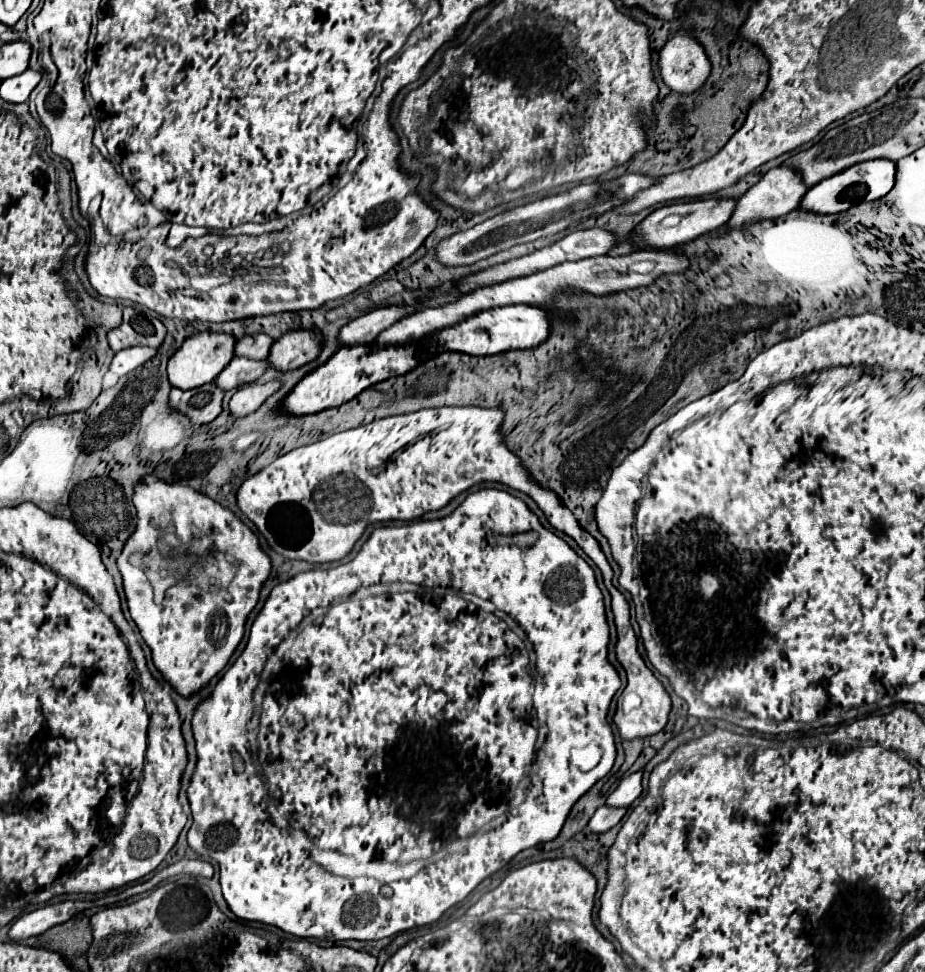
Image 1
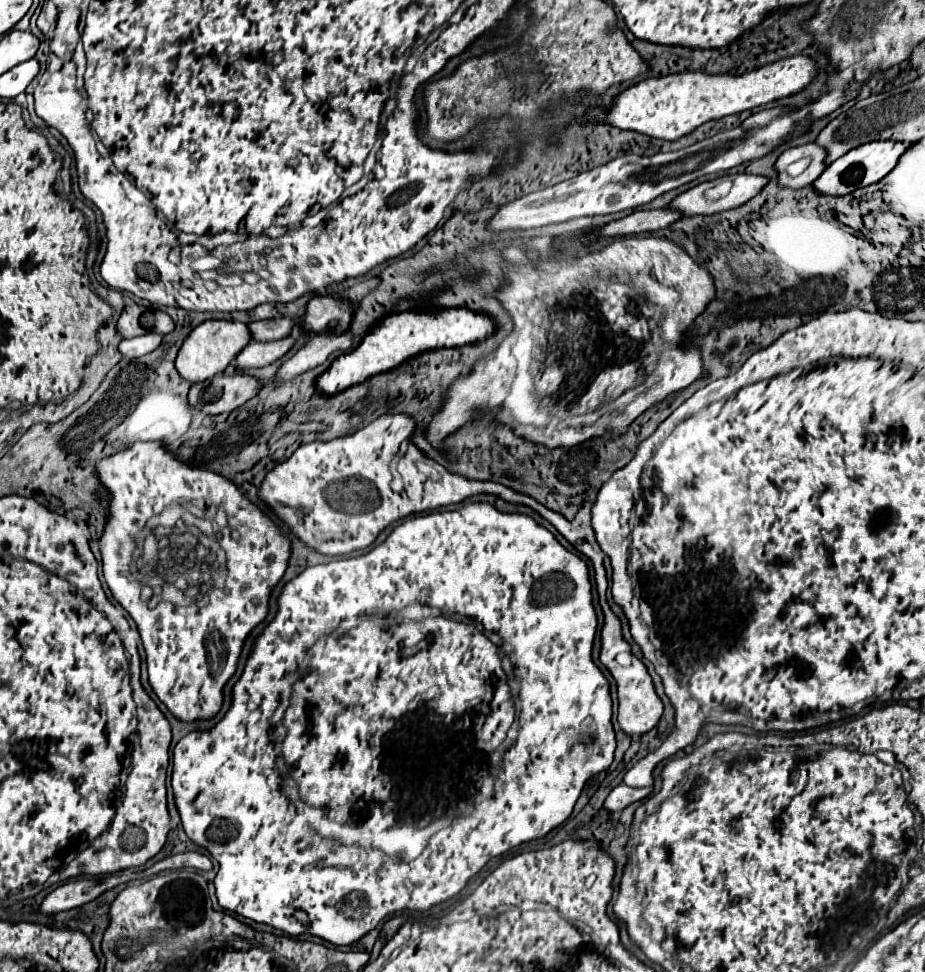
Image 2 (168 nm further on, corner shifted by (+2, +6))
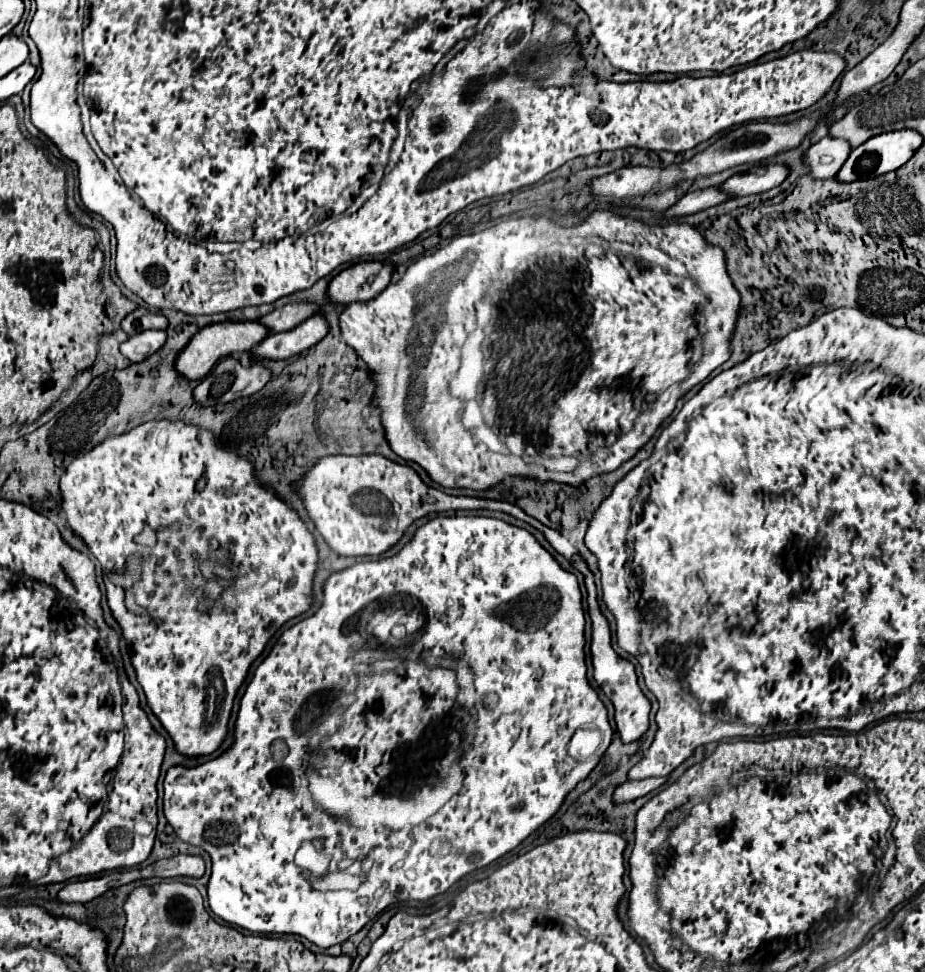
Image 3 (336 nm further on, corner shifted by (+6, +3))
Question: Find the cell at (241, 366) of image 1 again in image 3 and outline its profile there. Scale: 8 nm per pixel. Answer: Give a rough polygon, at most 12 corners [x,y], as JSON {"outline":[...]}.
{"outline":[[315,314],[297,328],[269,334],[255,360],[287,360],[327,334]]}

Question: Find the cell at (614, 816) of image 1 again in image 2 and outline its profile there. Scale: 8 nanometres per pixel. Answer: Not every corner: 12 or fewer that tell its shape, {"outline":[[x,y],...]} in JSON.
{"outline":[[617,785],[605,799],[609,811],[623,807],[649,797],[653,787],[627,787]]}

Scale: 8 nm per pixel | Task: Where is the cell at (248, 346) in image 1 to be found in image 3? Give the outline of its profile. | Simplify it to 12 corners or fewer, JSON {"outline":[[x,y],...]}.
{"outline":[[289,304],[259,318],[271,334],[293,330],[317,308]]}

